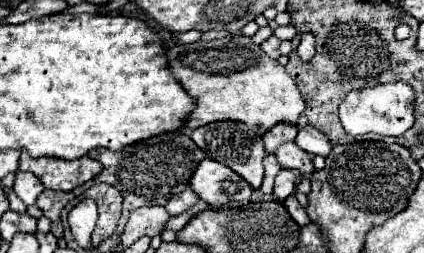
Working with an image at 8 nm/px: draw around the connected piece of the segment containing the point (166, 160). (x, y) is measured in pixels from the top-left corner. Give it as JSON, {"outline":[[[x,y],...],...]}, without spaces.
{"outline":[[[160,134],[160,138],[150,138],[148,142],[138,142],[136,146],[126,146],[124,150],[118,150],[118,152],[112,152],[106,148],[96,148],[96,150],[90,150],[88,156],[94,160],[100,160],[104,166],[96,178],[92,178],[82,188],[76,188],[72,192],[44,190],[36,202],[44,210],[44,216],[52,220],[52,234],[56,234],[56,230],[60,226],[62,200],[74,200],[74,198],[82,196],[94,182],[108,182],[110,186],[114,186],[122,192],[124,208],[122,208],[122,220],[118,226],[118,234],[122,234],[126,218],[132,210],[136,210],[140,206],[164,206],[168,202],[168,198],[172,198],[174,194],[180,194],[188,186],[196,166],[200,164],[200,160],[206,158],[206,154],[186,134]]]}

